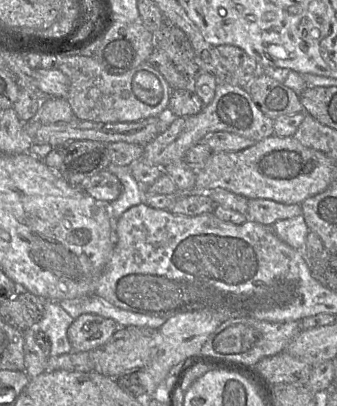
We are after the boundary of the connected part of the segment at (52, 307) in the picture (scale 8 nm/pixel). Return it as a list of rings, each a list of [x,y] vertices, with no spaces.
[[[46,301],[44,313],[35,328],[41,330],[49,339],[51,350],[49,357],[72,352],[67,331],[74,319],[54,301]]]

